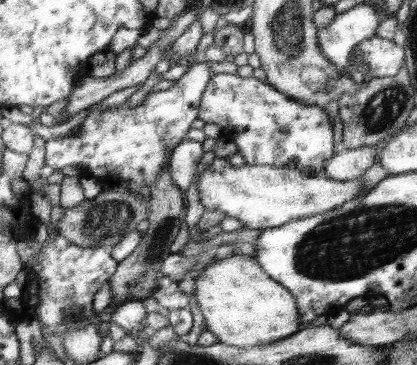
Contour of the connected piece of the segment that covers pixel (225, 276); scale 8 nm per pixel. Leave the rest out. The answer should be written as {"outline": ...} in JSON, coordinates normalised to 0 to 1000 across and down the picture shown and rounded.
{"outline":[[[559,696],[489,732],[468,764],[470,827],[496,888],[528,940],[595,956],[681,932],[722,901],[722,855],[707,808],[655,764],[616,712]]]}

